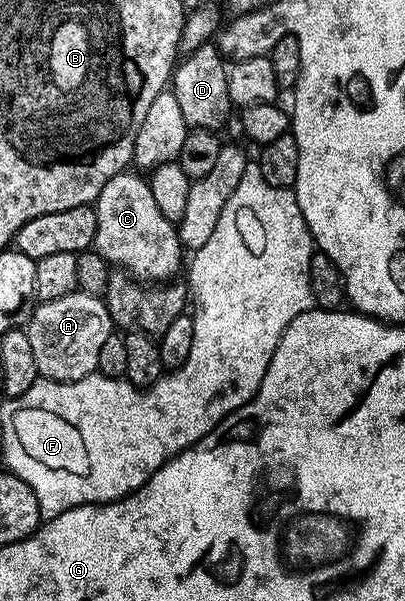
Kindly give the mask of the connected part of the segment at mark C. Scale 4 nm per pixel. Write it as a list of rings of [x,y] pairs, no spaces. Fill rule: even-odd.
[[[125,172],[114,176],[106,188],[102,188],[96,197],[94,209],[98,216],[98,232],[94,249],[113,267],[126,270],[137,280],[172,280],[177,277],[176,269],[180,266],[180,236],[177,227],[158,208],[158,200],[154,200],[154,192],[150,192],[147,177],[139,173]]]

